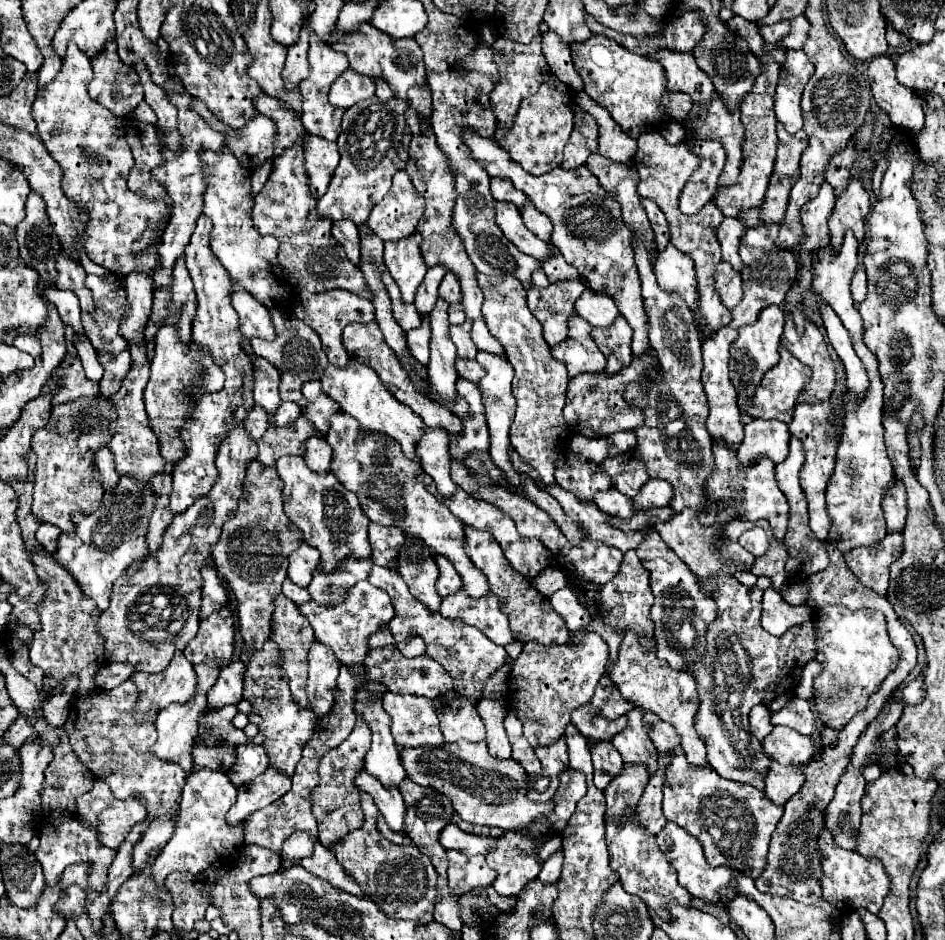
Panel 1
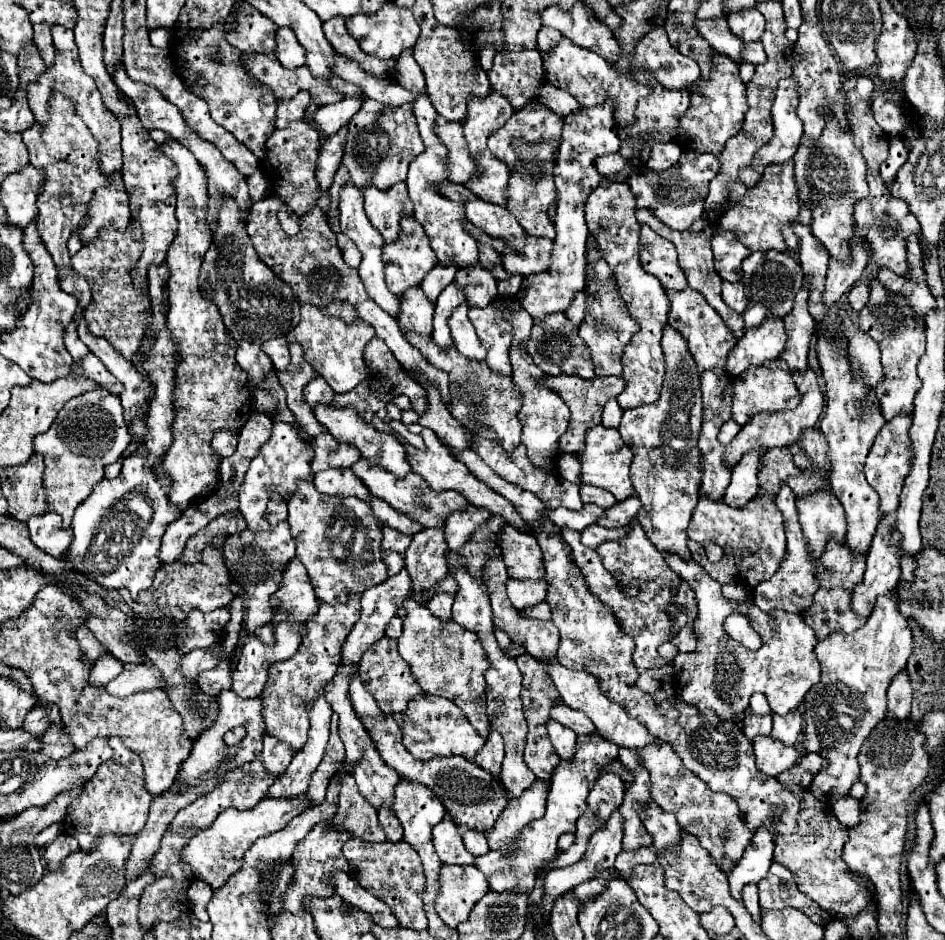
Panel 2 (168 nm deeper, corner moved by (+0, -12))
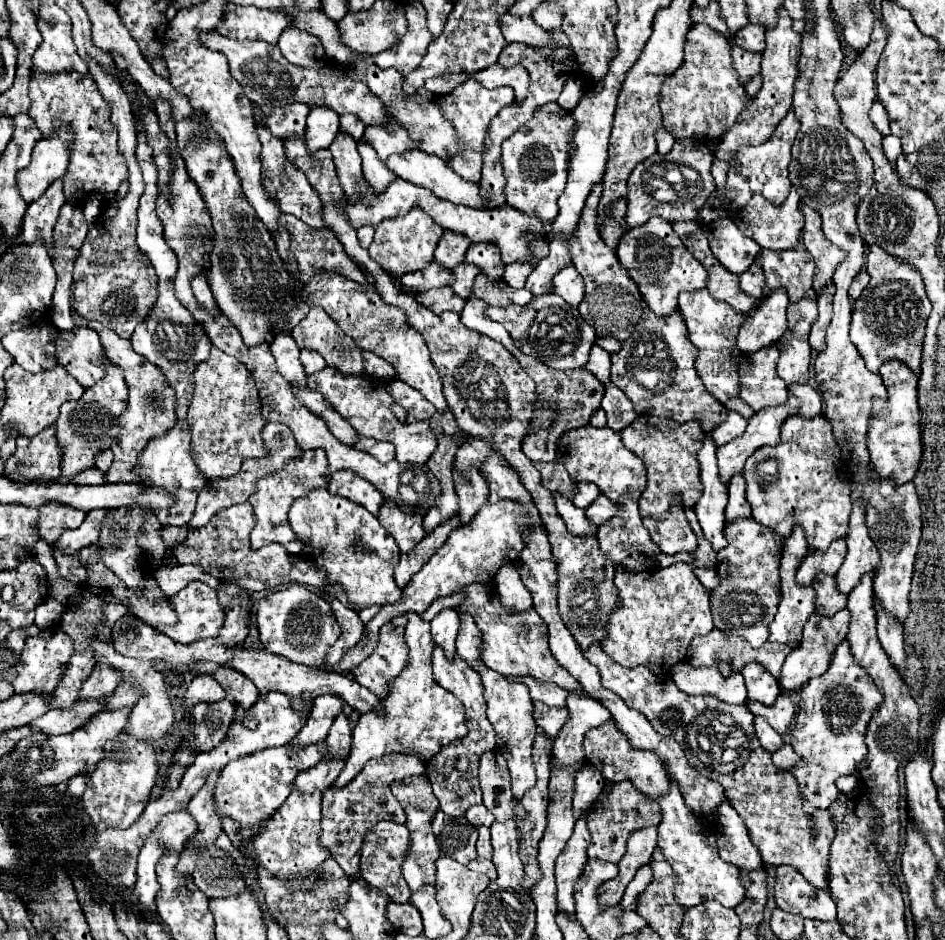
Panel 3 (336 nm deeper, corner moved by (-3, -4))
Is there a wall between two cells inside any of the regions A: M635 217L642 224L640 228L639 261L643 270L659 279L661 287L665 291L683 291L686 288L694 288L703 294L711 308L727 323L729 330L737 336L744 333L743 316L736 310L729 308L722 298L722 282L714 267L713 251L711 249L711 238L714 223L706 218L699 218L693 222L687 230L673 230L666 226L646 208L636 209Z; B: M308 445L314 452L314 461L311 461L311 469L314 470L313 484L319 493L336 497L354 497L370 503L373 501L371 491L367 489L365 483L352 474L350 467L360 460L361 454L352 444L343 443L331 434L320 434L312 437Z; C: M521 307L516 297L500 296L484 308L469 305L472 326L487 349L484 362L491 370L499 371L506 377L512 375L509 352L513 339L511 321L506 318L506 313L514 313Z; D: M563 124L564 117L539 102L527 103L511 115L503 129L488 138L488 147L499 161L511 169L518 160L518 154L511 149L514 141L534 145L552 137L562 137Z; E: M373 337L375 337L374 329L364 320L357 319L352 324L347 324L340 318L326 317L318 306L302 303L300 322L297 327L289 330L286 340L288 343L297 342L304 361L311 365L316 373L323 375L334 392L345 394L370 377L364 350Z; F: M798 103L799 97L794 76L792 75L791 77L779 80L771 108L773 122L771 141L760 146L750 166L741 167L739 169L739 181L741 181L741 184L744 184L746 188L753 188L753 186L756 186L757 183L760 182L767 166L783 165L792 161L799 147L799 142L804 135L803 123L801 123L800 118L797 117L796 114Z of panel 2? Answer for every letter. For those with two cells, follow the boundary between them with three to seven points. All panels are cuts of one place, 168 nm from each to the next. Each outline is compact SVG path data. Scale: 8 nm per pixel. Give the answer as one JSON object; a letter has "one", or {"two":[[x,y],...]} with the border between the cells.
{"A":{"two":[[642,225],[648,225],[673,244],[677,253],[678,265],[685,274],[688,286]]},"B":{"two":[[349,468],[331,467],[314,473]]},"C":"one","D":"one","E":"one","F":"one"}

